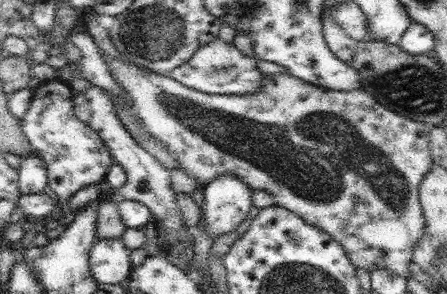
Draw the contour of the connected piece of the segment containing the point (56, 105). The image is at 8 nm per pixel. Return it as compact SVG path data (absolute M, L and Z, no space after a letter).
M59 77L47 79L39 86L20 125L36 154L45 161L48 185L59 201L53 207L48 223L57 221L61 218L59 209L67 209L75 193L106 178L110 165L114 163L113 158L97 131L75 116L70 84Z

